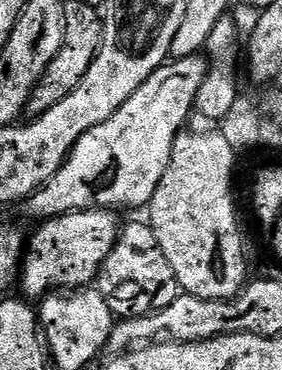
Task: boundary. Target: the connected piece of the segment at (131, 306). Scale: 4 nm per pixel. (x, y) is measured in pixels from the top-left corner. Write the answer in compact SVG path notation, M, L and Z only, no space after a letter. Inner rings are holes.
M146 221L131 222L128 226L126 223L120 229L113 252L109 252L99 270L97 289L119 320L161 312L161 308L169 308L181 293L177 276L169 268L169 260L165 260L165 252L161 252L161 244L157 244L157 236Z

